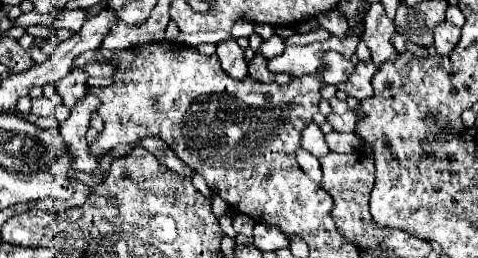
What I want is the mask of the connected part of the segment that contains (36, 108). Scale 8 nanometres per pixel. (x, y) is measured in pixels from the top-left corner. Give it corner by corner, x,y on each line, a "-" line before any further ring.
37,97
37,99
33,99
33,103
31,103
31,113
33,113
33,115
47,117
47,115
53,115
53,111
55,111
55,105
53,105
53,101
47,99
47,97

